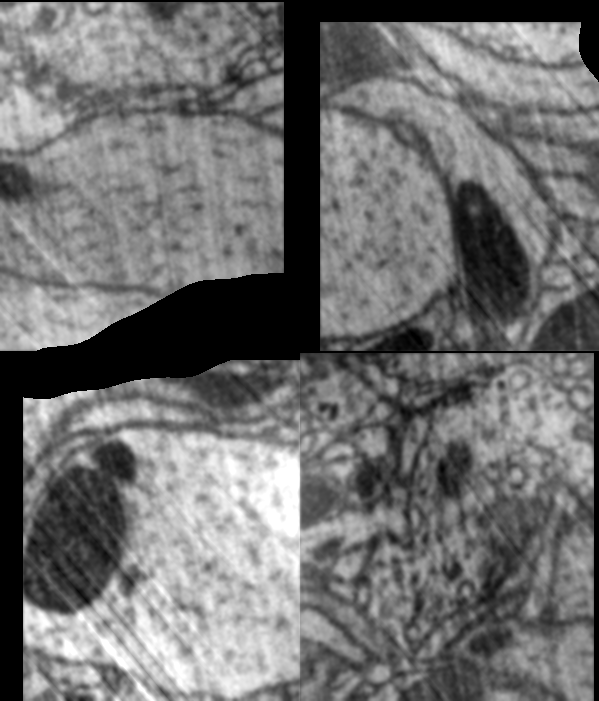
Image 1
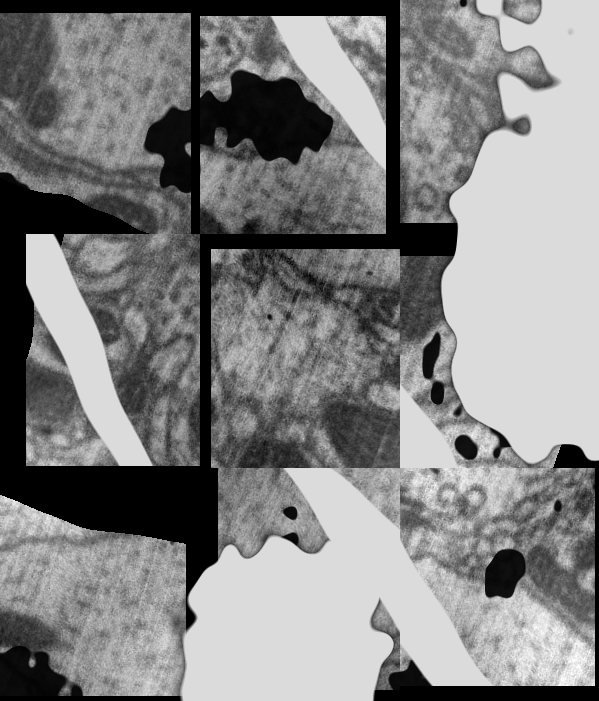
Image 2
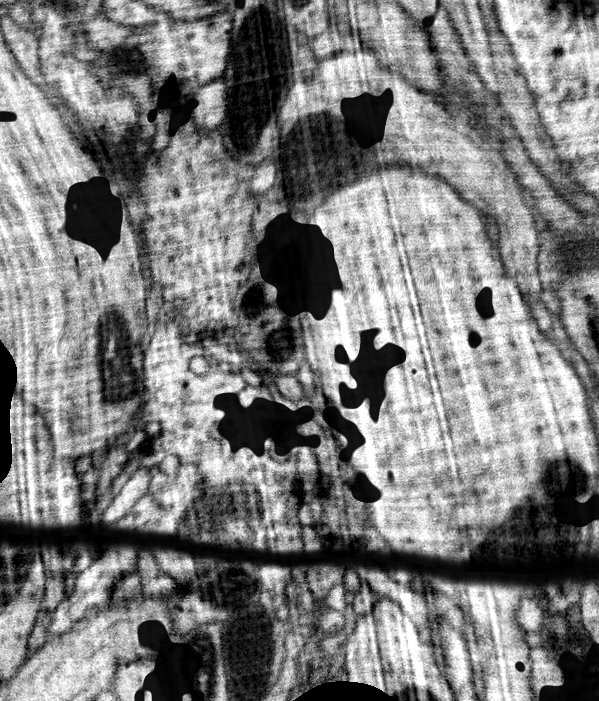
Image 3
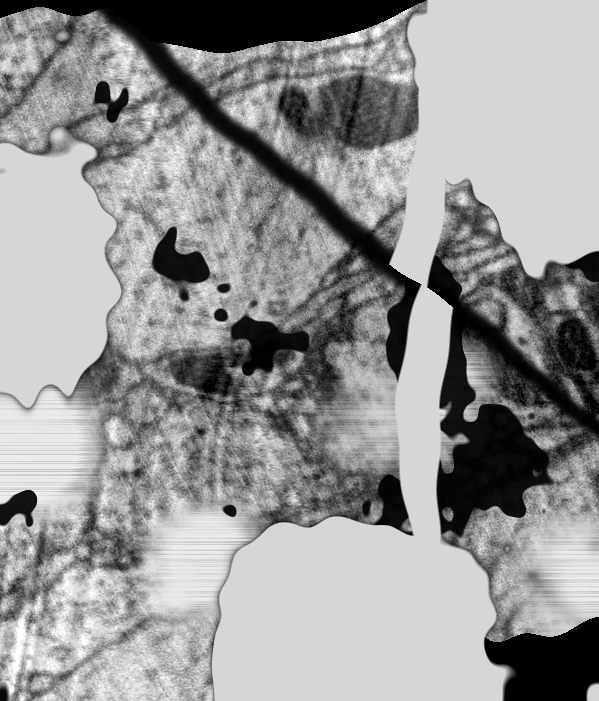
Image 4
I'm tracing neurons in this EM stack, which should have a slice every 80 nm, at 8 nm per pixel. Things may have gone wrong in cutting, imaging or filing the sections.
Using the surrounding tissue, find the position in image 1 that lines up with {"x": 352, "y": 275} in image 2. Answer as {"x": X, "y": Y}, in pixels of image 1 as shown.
{"x": 207, "y": 125}

